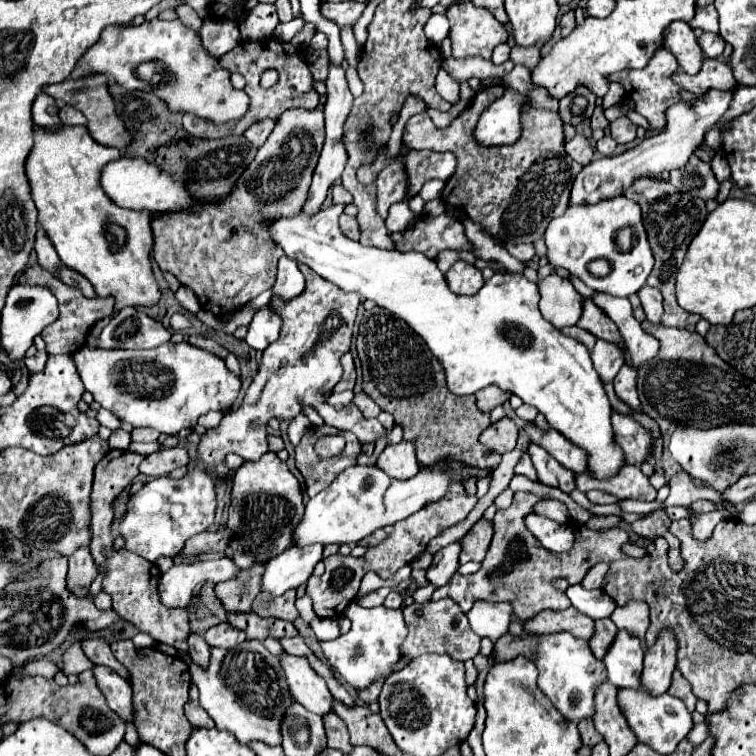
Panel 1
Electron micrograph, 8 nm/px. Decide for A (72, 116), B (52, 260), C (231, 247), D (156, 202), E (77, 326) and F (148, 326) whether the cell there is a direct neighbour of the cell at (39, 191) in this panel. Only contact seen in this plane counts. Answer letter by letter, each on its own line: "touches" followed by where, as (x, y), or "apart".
A: touches (73, 125)
B: touches (51, 243)
C: touches (152, 234)
D: touches (112, 199)
E: touches (109, 295)
F: touches (131, 306)

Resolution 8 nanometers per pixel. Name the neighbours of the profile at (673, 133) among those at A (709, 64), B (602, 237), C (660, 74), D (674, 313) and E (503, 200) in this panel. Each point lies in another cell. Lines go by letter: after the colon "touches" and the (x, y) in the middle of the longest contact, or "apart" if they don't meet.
A: touches (716, 88)
B: touches (596, 203)
C: touches (664, 117)
D: touches (639, 179)
E: touches (571, 186)

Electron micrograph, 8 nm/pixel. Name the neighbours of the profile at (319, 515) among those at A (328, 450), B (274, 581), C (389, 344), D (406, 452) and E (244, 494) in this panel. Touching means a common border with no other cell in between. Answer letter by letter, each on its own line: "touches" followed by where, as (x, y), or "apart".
A: apart
B: touches (309, 544)
C: touches (451, 458)
D: touches (393, 477)
E: touches (298, 523)

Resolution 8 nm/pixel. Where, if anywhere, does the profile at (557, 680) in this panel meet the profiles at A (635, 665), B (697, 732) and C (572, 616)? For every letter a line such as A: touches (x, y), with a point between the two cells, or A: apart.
A: touches (605, 669)
B: apart
C: touches (564, 631)

